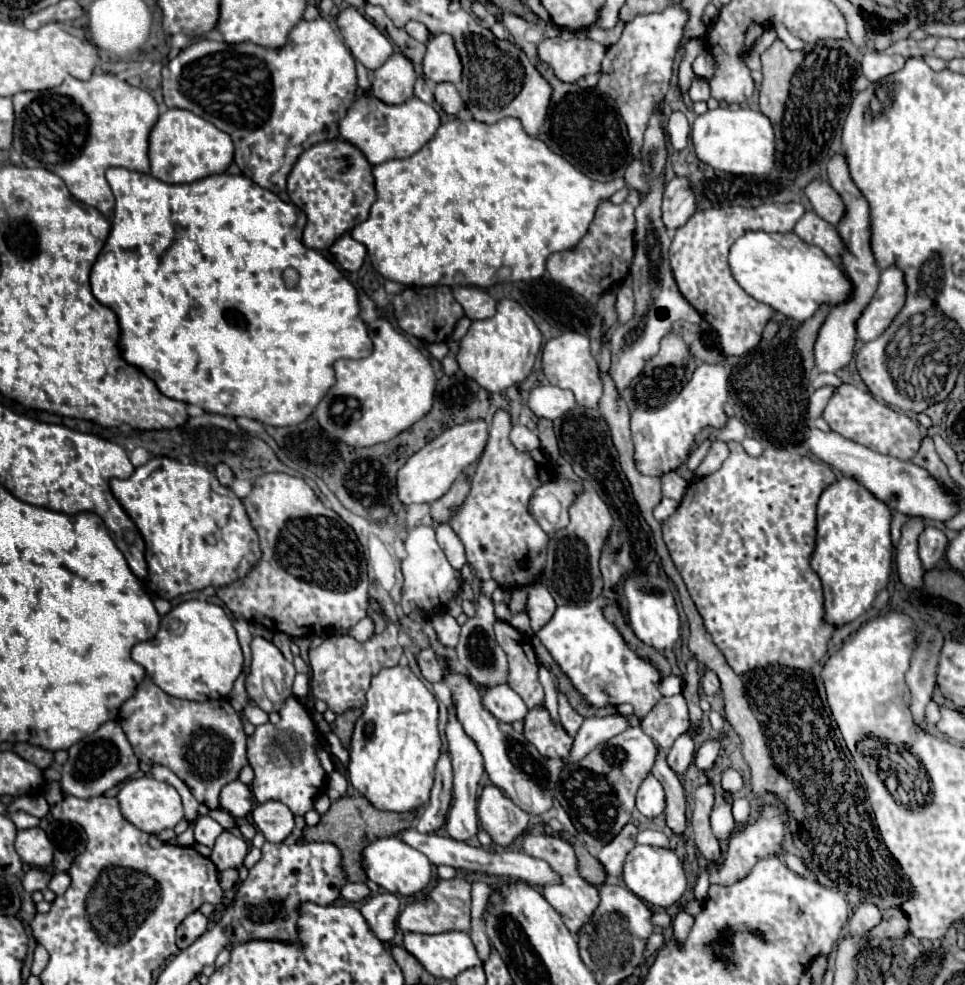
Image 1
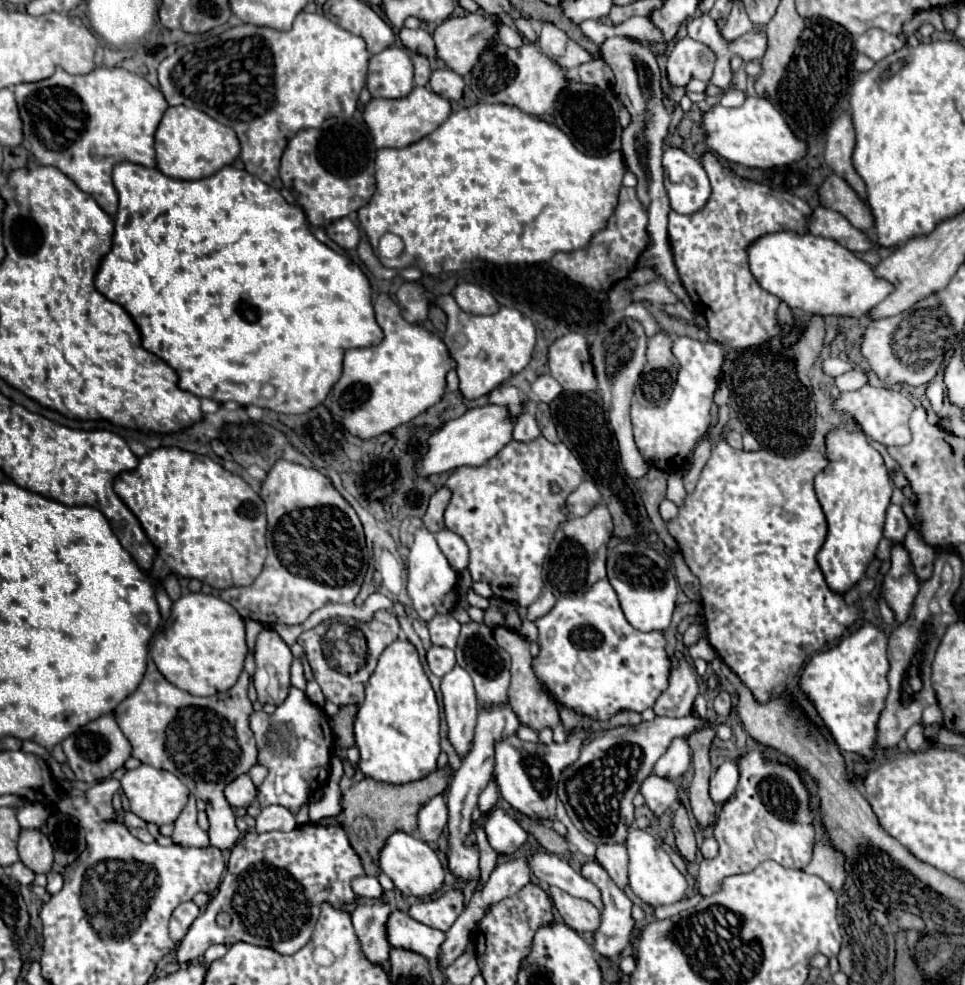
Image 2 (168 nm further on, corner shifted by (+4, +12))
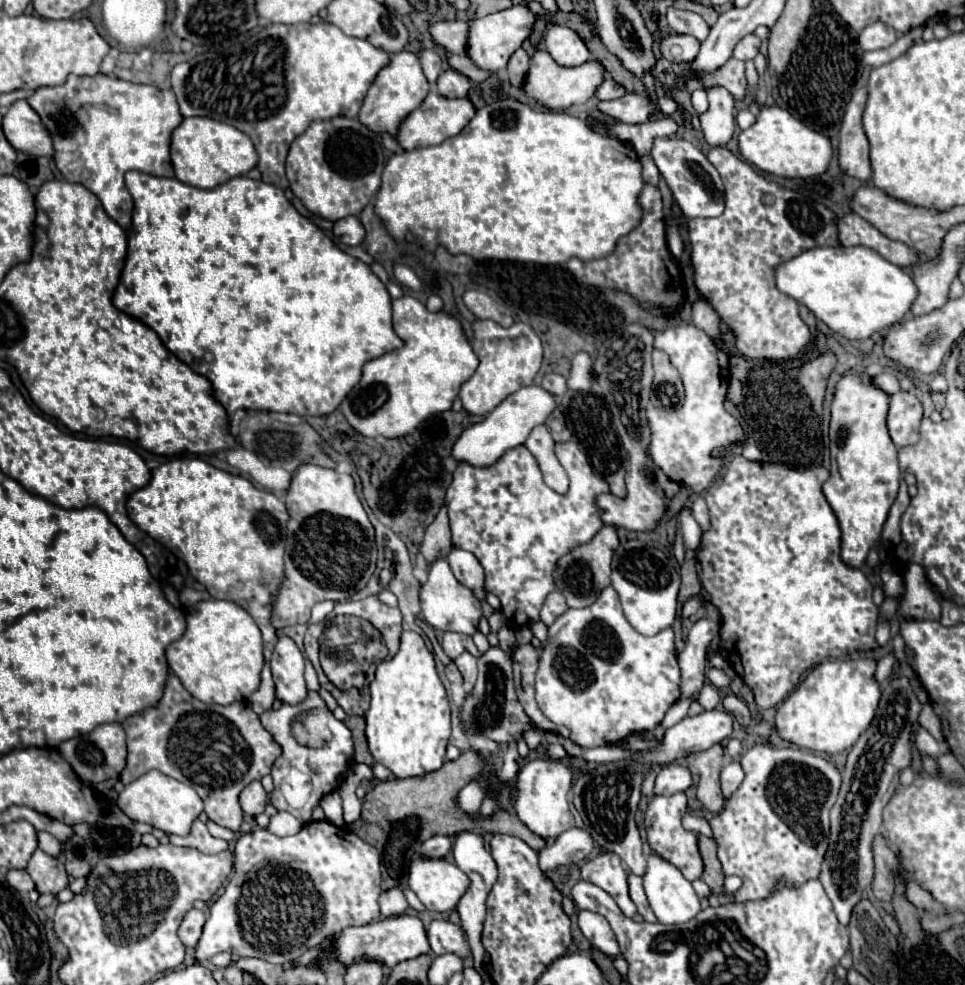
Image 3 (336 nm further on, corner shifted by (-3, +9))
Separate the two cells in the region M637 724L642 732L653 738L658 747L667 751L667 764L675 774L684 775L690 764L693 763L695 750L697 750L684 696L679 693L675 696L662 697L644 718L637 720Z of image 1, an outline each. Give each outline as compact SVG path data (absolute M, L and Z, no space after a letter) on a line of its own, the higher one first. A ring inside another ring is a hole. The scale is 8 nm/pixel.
M681 693L662 697L637 724L658 747L669 751L678 736L692 730L686 699Z
M689 730L678 736L672 748L667 751L667 764L676 775L684 775L690 764L693 763L695 750L697 750L693 733L692 730Z

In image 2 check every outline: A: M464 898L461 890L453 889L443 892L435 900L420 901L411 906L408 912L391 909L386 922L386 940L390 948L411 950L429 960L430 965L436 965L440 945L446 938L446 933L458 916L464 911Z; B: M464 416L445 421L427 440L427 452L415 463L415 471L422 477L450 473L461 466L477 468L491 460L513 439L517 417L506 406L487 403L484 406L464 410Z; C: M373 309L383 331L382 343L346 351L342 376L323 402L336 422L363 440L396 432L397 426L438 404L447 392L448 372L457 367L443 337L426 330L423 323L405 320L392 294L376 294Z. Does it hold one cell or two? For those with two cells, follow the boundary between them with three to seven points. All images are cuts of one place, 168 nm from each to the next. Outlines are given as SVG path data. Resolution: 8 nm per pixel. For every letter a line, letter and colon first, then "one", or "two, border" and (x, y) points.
A: two, border (406, 913), (422, 923), (444, 932)
B: one
C: one

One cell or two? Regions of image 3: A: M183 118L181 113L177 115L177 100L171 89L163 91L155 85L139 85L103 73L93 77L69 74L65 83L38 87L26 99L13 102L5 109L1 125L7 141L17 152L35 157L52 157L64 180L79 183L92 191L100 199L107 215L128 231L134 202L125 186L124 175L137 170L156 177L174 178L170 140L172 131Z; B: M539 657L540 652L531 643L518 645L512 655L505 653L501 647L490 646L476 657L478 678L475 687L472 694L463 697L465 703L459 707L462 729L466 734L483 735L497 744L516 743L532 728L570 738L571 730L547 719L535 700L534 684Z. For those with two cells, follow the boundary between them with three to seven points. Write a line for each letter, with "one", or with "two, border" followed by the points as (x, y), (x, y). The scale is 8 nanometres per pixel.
A: two, border (26, 99), (26, 102), (48, 132), (53, 150), (51, 156)
B: two, border (510, 655), (516, 697), (529, 722), (534, 727)

